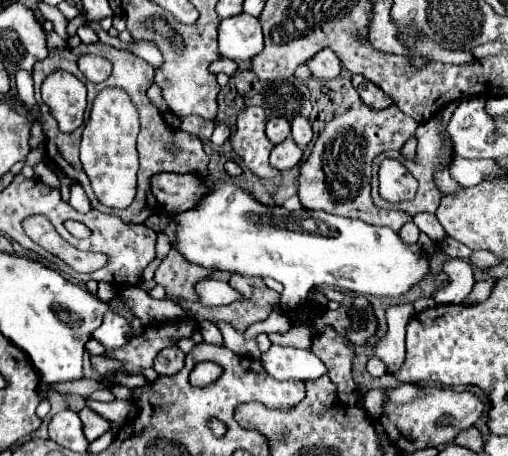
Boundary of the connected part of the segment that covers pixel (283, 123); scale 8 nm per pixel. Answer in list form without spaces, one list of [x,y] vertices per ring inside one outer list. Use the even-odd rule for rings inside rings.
[[[270,118],[266,124],[266,136],[272,144],[284,142],[290,136],[290,122],[286,118]]]

